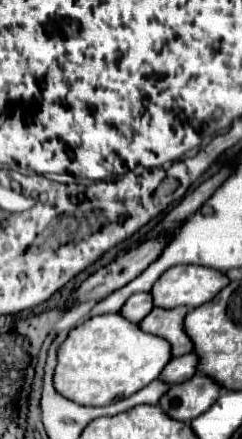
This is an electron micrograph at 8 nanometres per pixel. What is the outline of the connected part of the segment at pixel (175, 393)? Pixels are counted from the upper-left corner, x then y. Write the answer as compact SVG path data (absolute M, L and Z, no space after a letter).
M195 373L191 379L171 385L157 405L171 419L189 423L197 415L205 413L217 401L219 391L221 387L213 379L201 373Z

